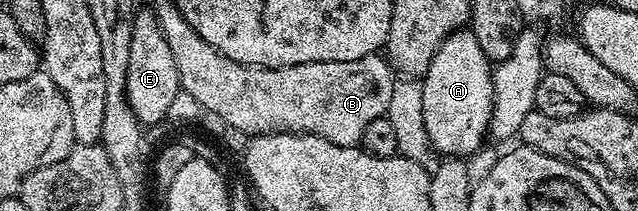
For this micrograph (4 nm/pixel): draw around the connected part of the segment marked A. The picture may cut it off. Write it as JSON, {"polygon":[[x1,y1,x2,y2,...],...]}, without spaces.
{"polygon":[[472,29,457,30,435,52,424,78,420,79,423,92,423,124,427,124,427,136,438,155,451,158,468,159,489,134,489,121,493,111,493,66,489,57,479,48,479,40,475,40]]}

